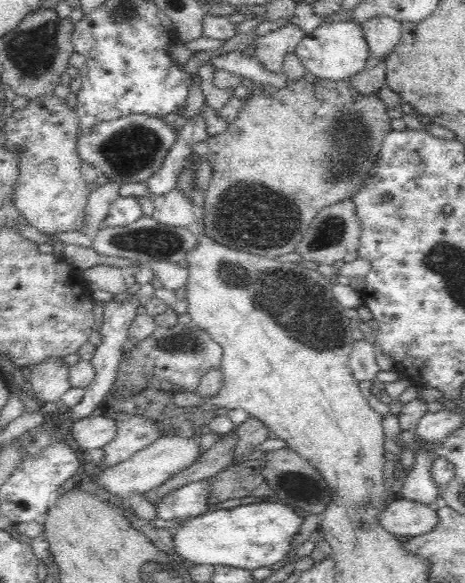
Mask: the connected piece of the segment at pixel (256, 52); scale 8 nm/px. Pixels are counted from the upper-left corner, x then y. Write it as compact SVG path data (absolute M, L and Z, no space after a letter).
M285 25L276 32L257 36L253 40L253 46L245 48L241 53L255 57L271 72L281 72L284 56L294 52L305 34L306 32L297 26Z

